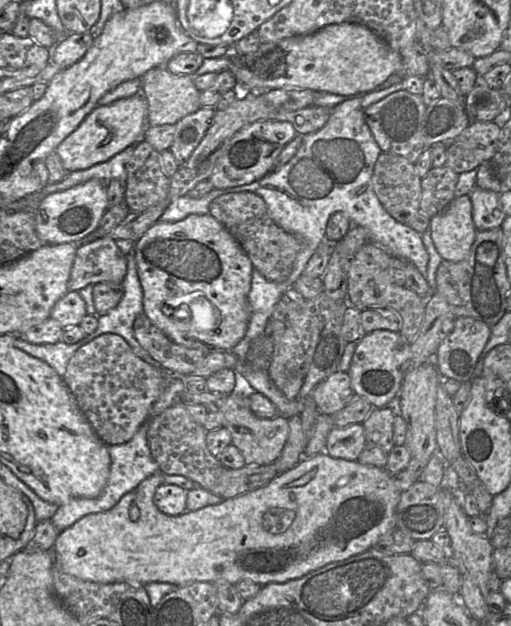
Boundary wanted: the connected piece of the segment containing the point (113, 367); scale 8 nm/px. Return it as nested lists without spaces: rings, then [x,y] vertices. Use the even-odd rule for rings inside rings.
[[[105,333],[98,336],[85,346],[81,347],[74,354],[74,356],[70,359],[68,363],[67,371],[63,377],[63,380],[70,389],[71,393],[76,398],[81,410],[85,414],[86,418],[88,419],[97,436],[107,445],[116,445],[128,442],[135,435],[135,433],[138,431],[142,423],[149,417],[150,408],[152,407],[153,403],[157,400],[157,398],[160,396],[160,394],[163,392],[163,390],[167,387],[171,377],[186,377],[186,376],[172,375],[171,372],[168,372],[163,368],[157,368],[145,362],[143,359],[138,357],[133,352],[132,348],[129,346],[129,344],[123,337],[114,333]]]

